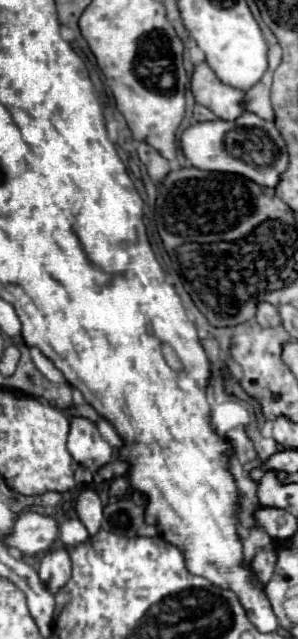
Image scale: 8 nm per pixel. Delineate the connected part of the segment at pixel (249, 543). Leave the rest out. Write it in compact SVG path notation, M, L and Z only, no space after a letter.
M258 526L248 528L244 534L244 566L248 566L254 560L254 556L262 548L266 548L270 542L272 542L272 538L266 536L266 532L262 532L262 528L258 528Z

